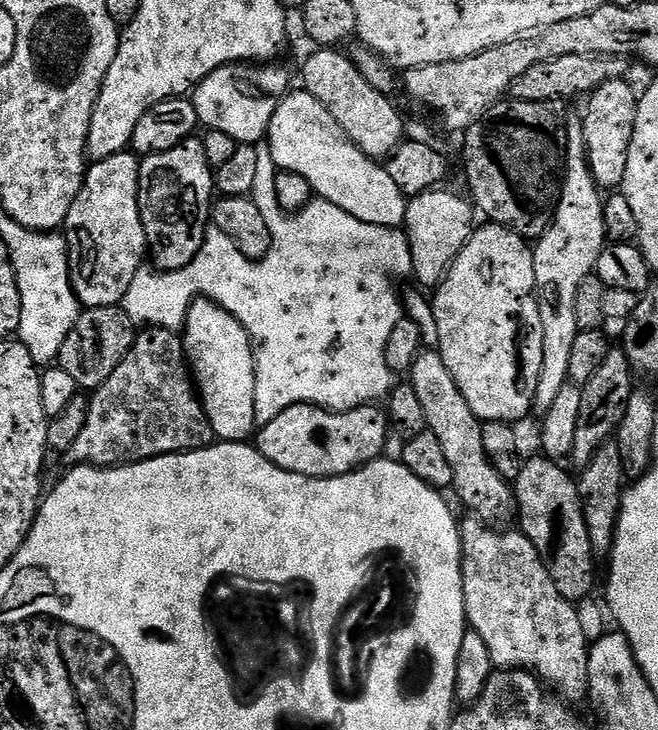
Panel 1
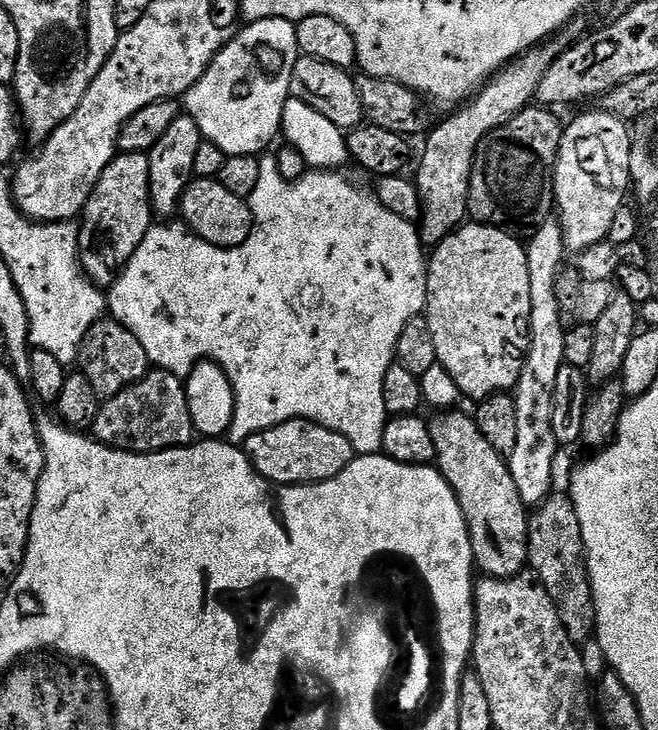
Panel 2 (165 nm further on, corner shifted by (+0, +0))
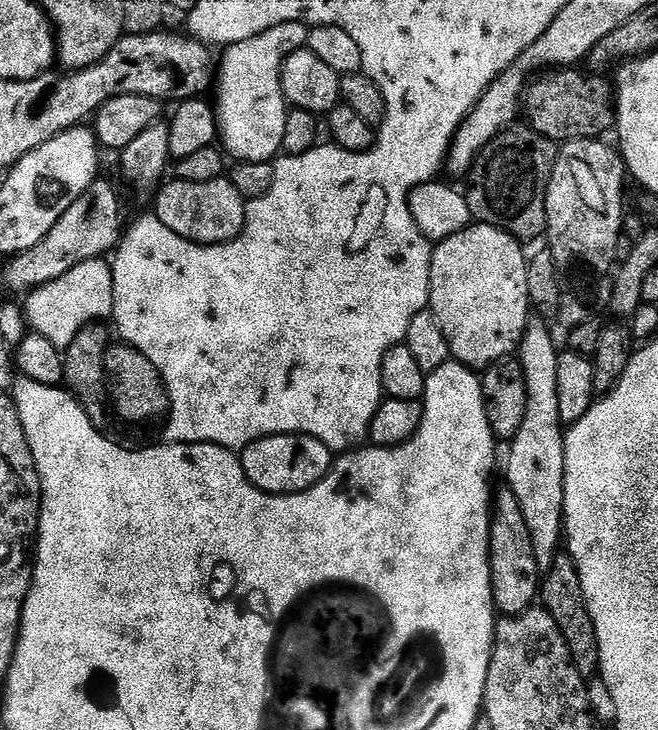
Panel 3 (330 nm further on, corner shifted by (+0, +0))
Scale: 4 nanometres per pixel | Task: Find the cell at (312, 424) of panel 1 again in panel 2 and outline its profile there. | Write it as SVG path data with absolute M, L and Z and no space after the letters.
M309 420L282 422L243 441L248 460L274 484L320 484L346 470L354 458L350 442L342 434Z

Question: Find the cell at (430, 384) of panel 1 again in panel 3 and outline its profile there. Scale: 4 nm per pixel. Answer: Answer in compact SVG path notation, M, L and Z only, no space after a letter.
M501 486L497 492L495 489L490 504L488 565L492 575L492 603L500 616L517 616L537 603L542 569L534 558L534 546L530 546L530 530L526 530L522 506L518 506L518 498L514 498L507 486Z

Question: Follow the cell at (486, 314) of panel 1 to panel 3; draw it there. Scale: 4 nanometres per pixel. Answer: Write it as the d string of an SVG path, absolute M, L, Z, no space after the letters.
M472 222L445 240L439 241L432 249L430 270L430 311L436 315L442 326L442 334L448 339L449 353L459 363L473 370L484 370L501 363L519 349L530 319L528 299L528 261L524 256L521 241L509 232L503 232L489 224Z

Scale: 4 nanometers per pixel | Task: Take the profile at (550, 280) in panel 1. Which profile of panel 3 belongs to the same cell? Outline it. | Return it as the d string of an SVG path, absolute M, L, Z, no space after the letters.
M532 318L518 349L518 363L522 366L526 378L526 418L522 418L522 430L510 441L512 448L508 452L507 487L512 489L518 506L522 506L522 518L526 518L526 530L530 530L530 546L534 546L534 558L542 570L547 570L556 561L562 548L564 532L564 471L566 454L564 453L565 425L560 423L558 414L558 347L552 341L543 319Z

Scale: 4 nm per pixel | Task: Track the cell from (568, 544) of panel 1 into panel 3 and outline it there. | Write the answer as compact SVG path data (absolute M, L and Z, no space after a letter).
M557 555L556 561L543 573L538 600L548 611L550 618L558 622L558 630L562 630L562 638L566 638L566 646L572 655L572 665L580 671L581 676L595 677L600 667L598 634L594 630L594 622L590 618L590 610L582 594L582 582L578 578L578 570L571 556Z

